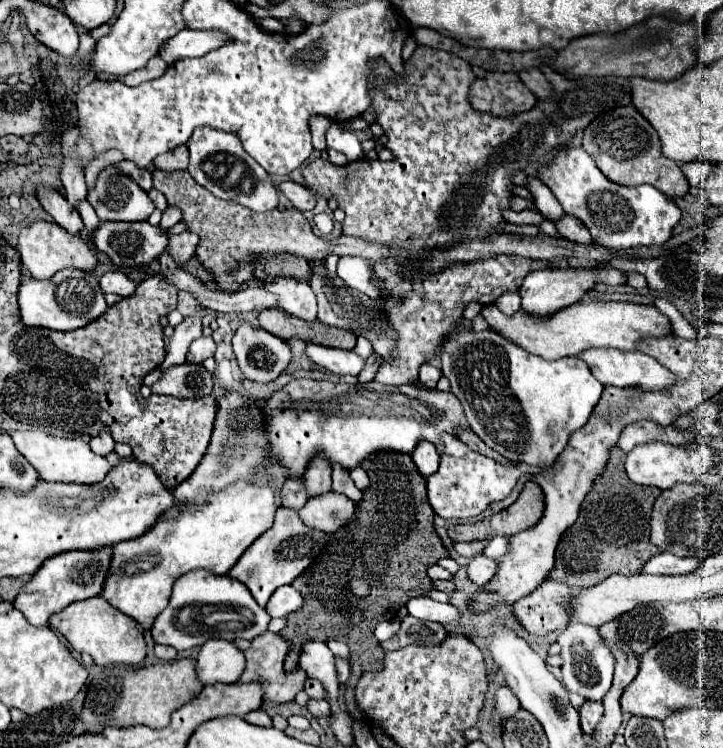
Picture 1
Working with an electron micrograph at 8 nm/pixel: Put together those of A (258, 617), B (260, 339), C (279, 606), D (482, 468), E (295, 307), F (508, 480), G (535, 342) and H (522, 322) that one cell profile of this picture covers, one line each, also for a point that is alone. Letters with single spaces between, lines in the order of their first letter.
A
B
C
D F
E
G H

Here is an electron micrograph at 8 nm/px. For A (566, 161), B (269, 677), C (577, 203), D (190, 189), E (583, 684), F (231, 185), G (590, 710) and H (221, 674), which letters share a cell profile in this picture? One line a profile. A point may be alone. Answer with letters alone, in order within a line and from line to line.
A C
B
D
E
F
G
H

